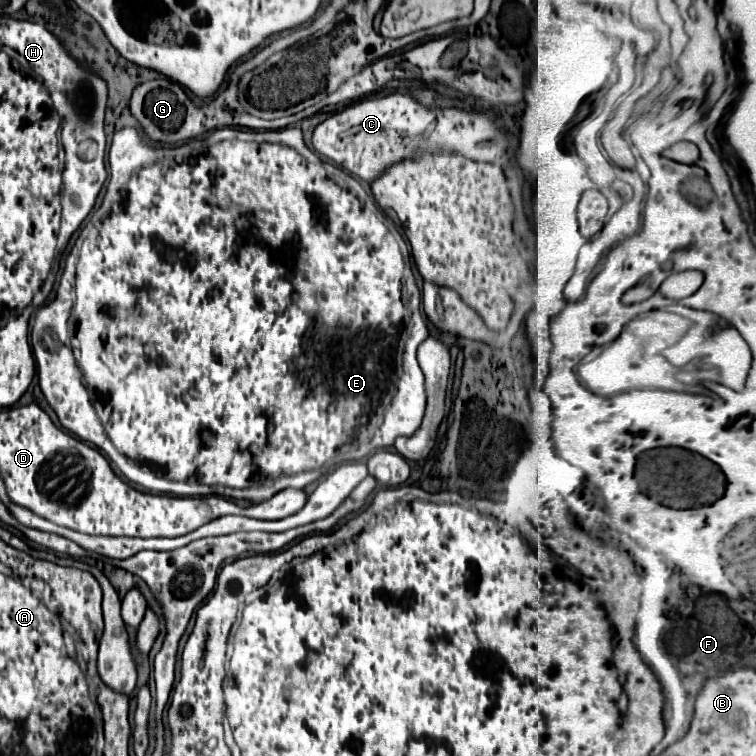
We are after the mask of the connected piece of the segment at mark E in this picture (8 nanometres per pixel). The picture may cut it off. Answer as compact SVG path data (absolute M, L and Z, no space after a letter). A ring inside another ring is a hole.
M127 127L114 133L108 161L110 181L102 204L94 215L90 215L66 258L56 299L36 311L30 331L39 386L50 407L56 411L62 427L78 435L82 441L90 441L100 451L104 449L106 457L129 482L148 492L172 493L178 497L216 495L232 500L250 499L254 503L270 499L278 489L304 489L308 483L321 479L344 463L358 463L374 449L390 447L396 435L414 435L426 409L424 375L416 361L416 347L428 337L428 323L421 311L422 296L411 269L409 247L362 181L344 173L340 167L322 161L304 143L302 130L298 127L259 132L244 127L224 127L213 130L202 139L190 139L176 147L151 147L139 129ZM402 353L403 373L396 383L396 395L392 397L392 405L386 411L382 425L376 429L376 435L372 435L372 443L368 443L370 439L363 439L363 429L370 425L380 403L386 399L386 393L390 393L384 391L384 375L392 375L390 381L394 381L394 367L400 363Z

